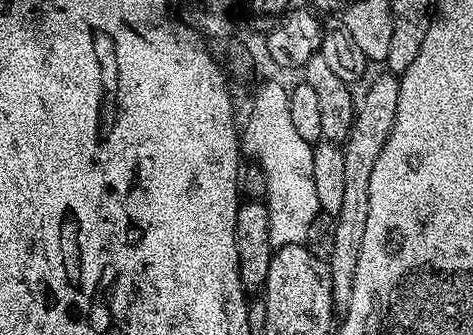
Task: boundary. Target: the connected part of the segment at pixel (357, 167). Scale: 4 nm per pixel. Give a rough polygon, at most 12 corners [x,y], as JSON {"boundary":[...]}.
{"boundary":[[399,76],[370,77],[341,144],[345,191],[329,258],[336,313],[353,298],[369,177],[393,130]]}

